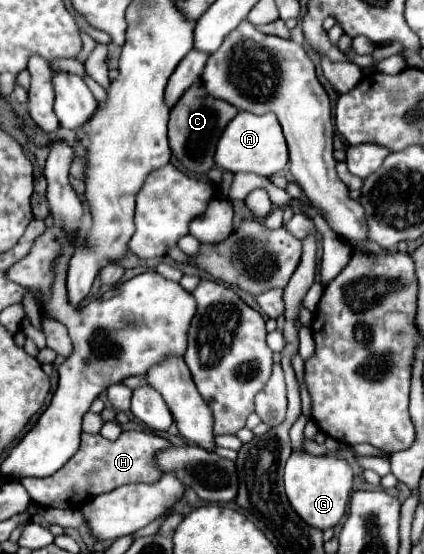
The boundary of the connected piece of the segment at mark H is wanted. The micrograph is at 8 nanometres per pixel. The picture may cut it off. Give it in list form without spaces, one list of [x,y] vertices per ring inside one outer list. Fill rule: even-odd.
[[[124,431],[116,441],[108,441],[102,435],[82,433],[82,445],[78,453],[54,475],[46,478],[25,477],[20,480],[30,499],[42,507],[80,509],[88,499],[120,487],[120,483],[154,483],[160,479],[160,469],[154,467],[154,455],[158,449],[166,449],[170,443],[154,433]]]

